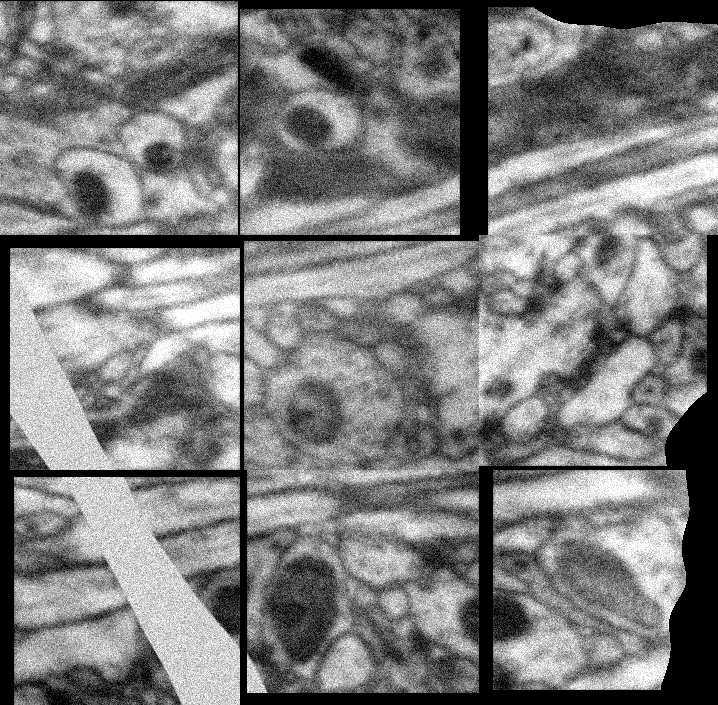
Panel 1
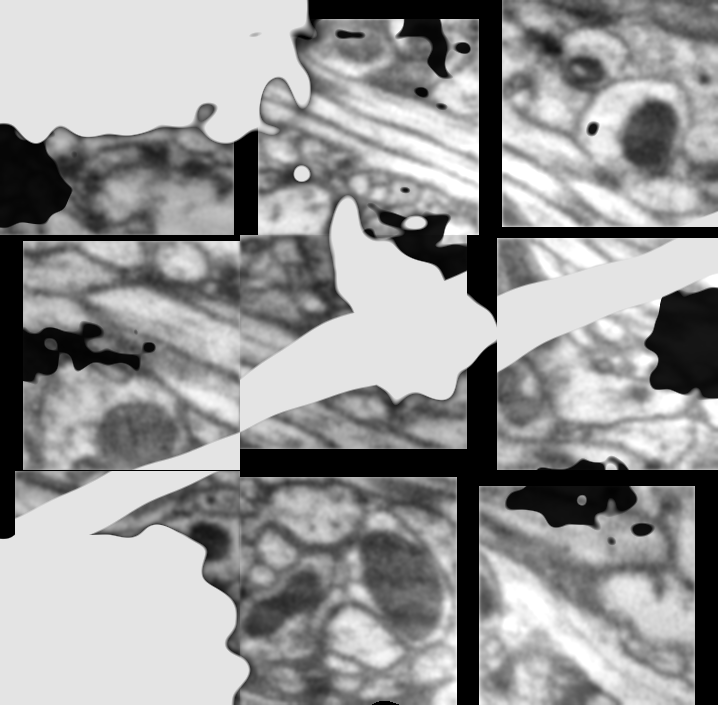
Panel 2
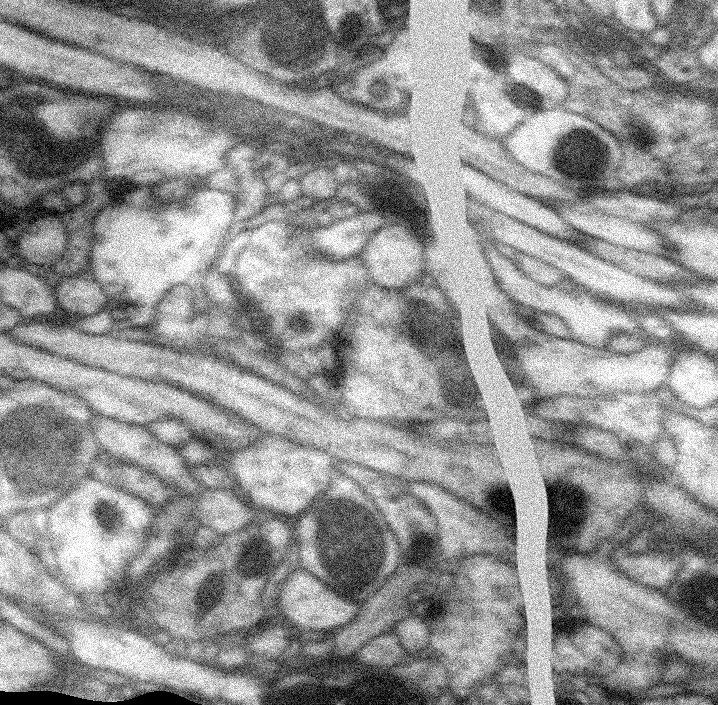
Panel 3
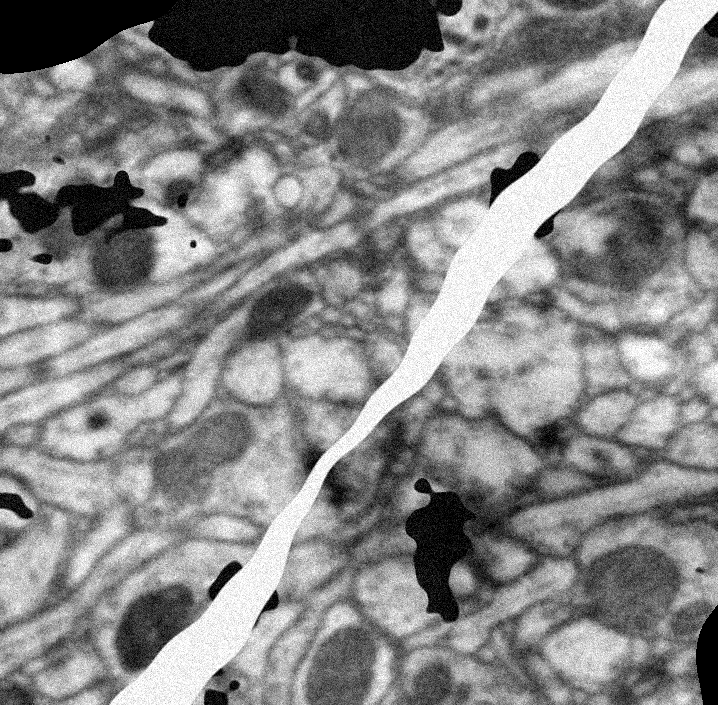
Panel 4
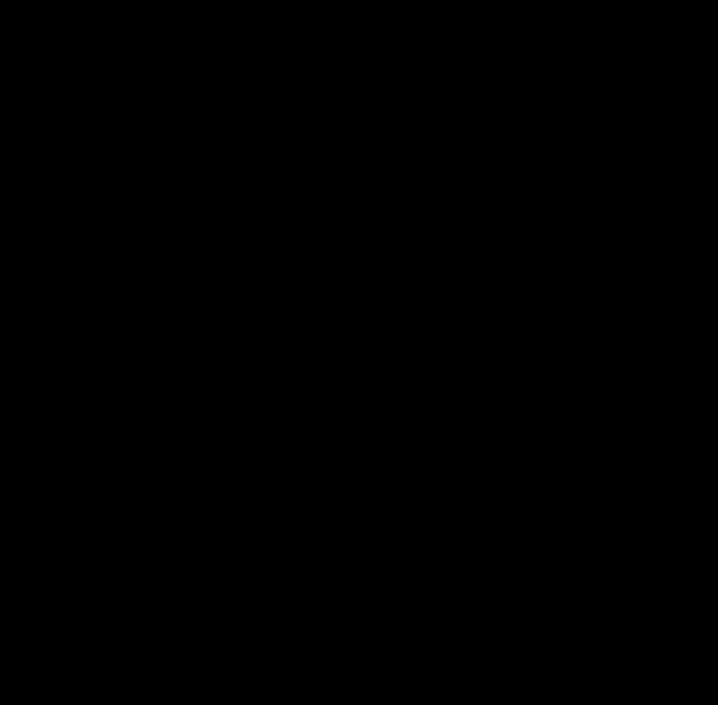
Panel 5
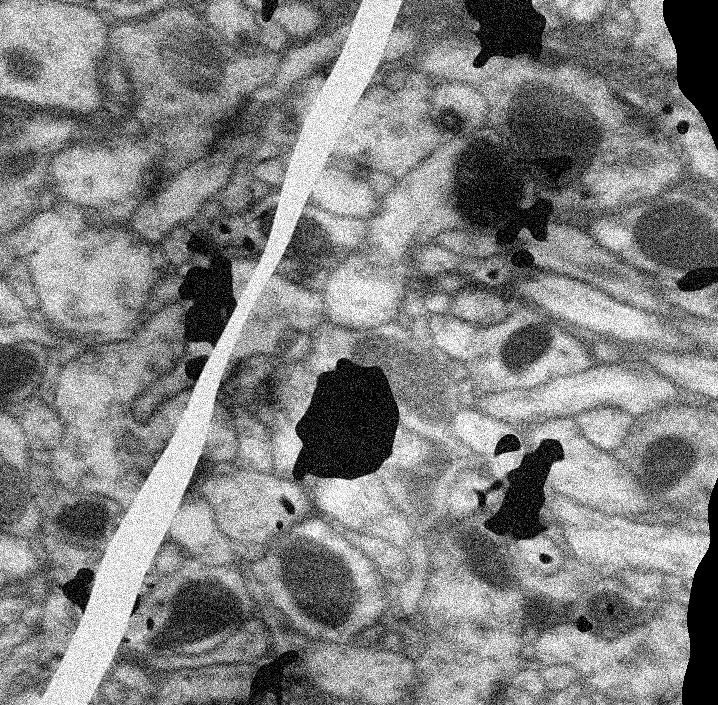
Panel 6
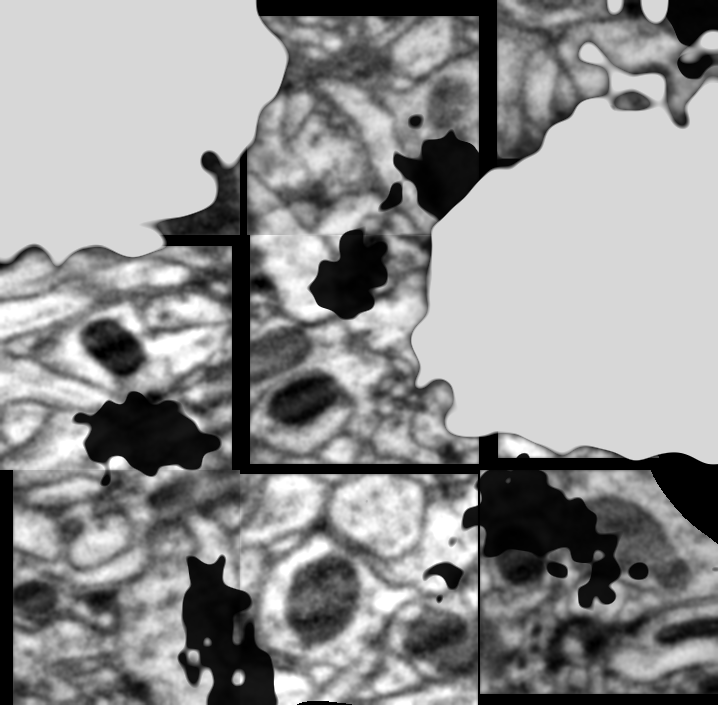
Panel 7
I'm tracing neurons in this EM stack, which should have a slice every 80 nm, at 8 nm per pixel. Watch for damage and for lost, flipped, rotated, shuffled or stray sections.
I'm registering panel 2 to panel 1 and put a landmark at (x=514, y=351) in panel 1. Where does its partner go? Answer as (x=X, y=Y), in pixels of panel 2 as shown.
(x=195, y=212)

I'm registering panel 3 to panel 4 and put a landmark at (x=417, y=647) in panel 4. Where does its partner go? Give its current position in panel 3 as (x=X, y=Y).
(x=273, y=523)

